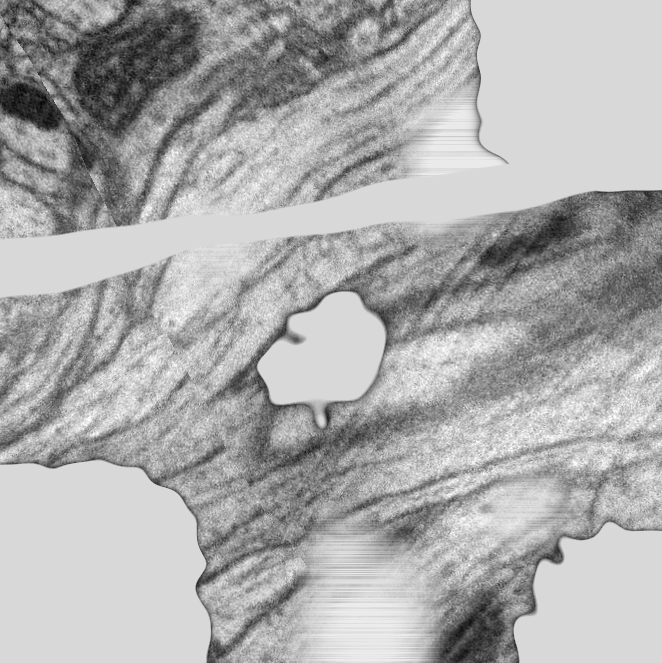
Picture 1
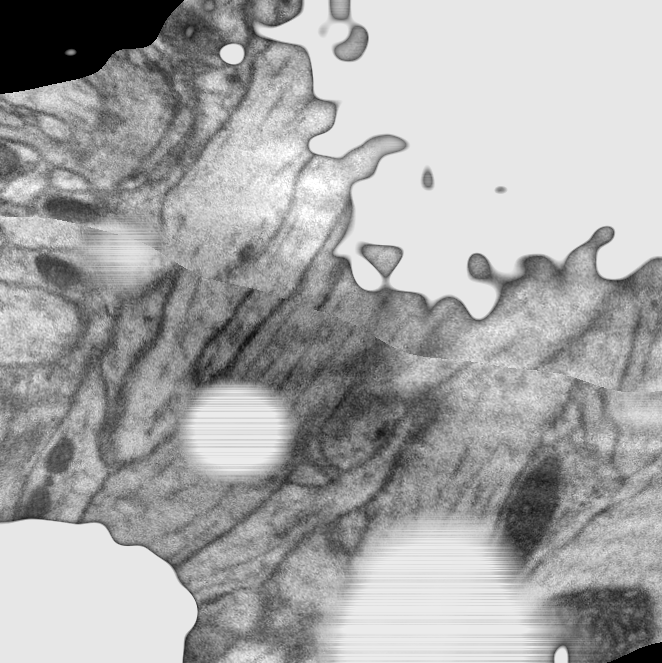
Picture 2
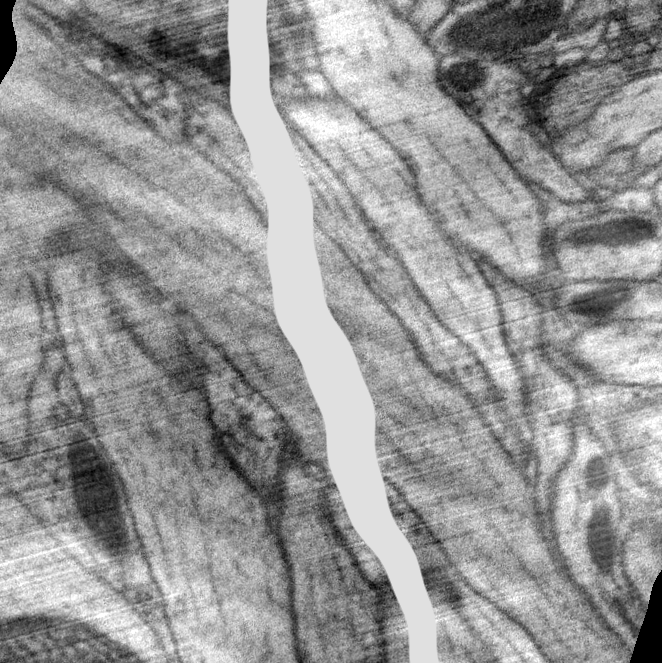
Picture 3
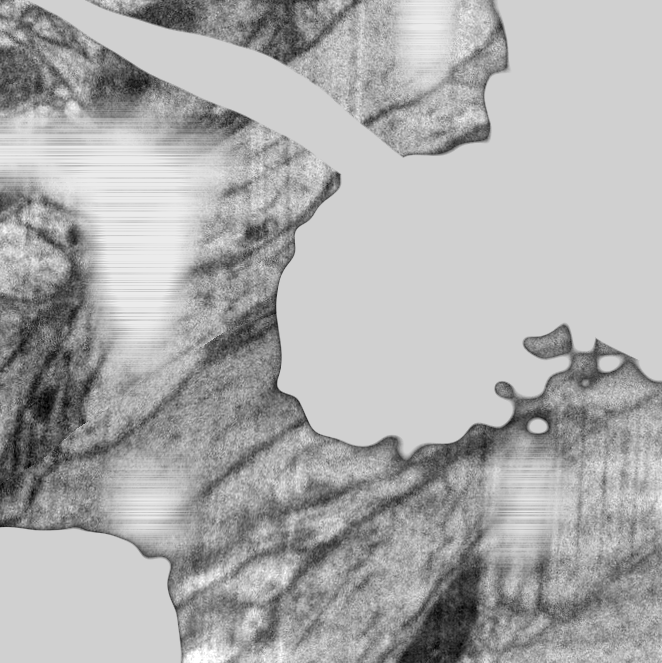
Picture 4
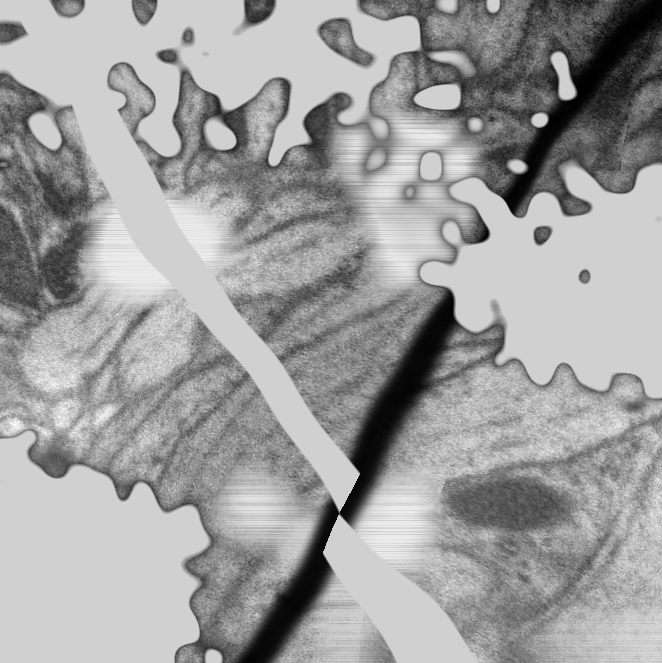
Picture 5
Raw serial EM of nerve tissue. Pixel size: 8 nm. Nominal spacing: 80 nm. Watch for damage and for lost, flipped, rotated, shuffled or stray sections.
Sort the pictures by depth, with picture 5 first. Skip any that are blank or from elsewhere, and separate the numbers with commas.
5, 3, 2, 4, 1

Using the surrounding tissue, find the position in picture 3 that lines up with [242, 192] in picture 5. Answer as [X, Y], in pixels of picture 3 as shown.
[515, 246]

